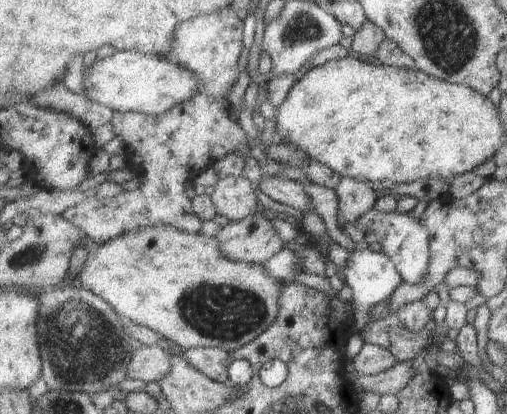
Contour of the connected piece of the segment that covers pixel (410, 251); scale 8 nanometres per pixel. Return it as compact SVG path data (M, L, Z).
M371 209L363 217L359 217L357 223L349 223L341 231L359 247L362 245L369 246L373 242L381 244L384 253L395 263L404 281L421 285L425 281L427 273L429 273L429 263L431 261L429 231L421 225L423 223L420 219L411 217L409 213L397 213L395 210L383 213L379 209Z

